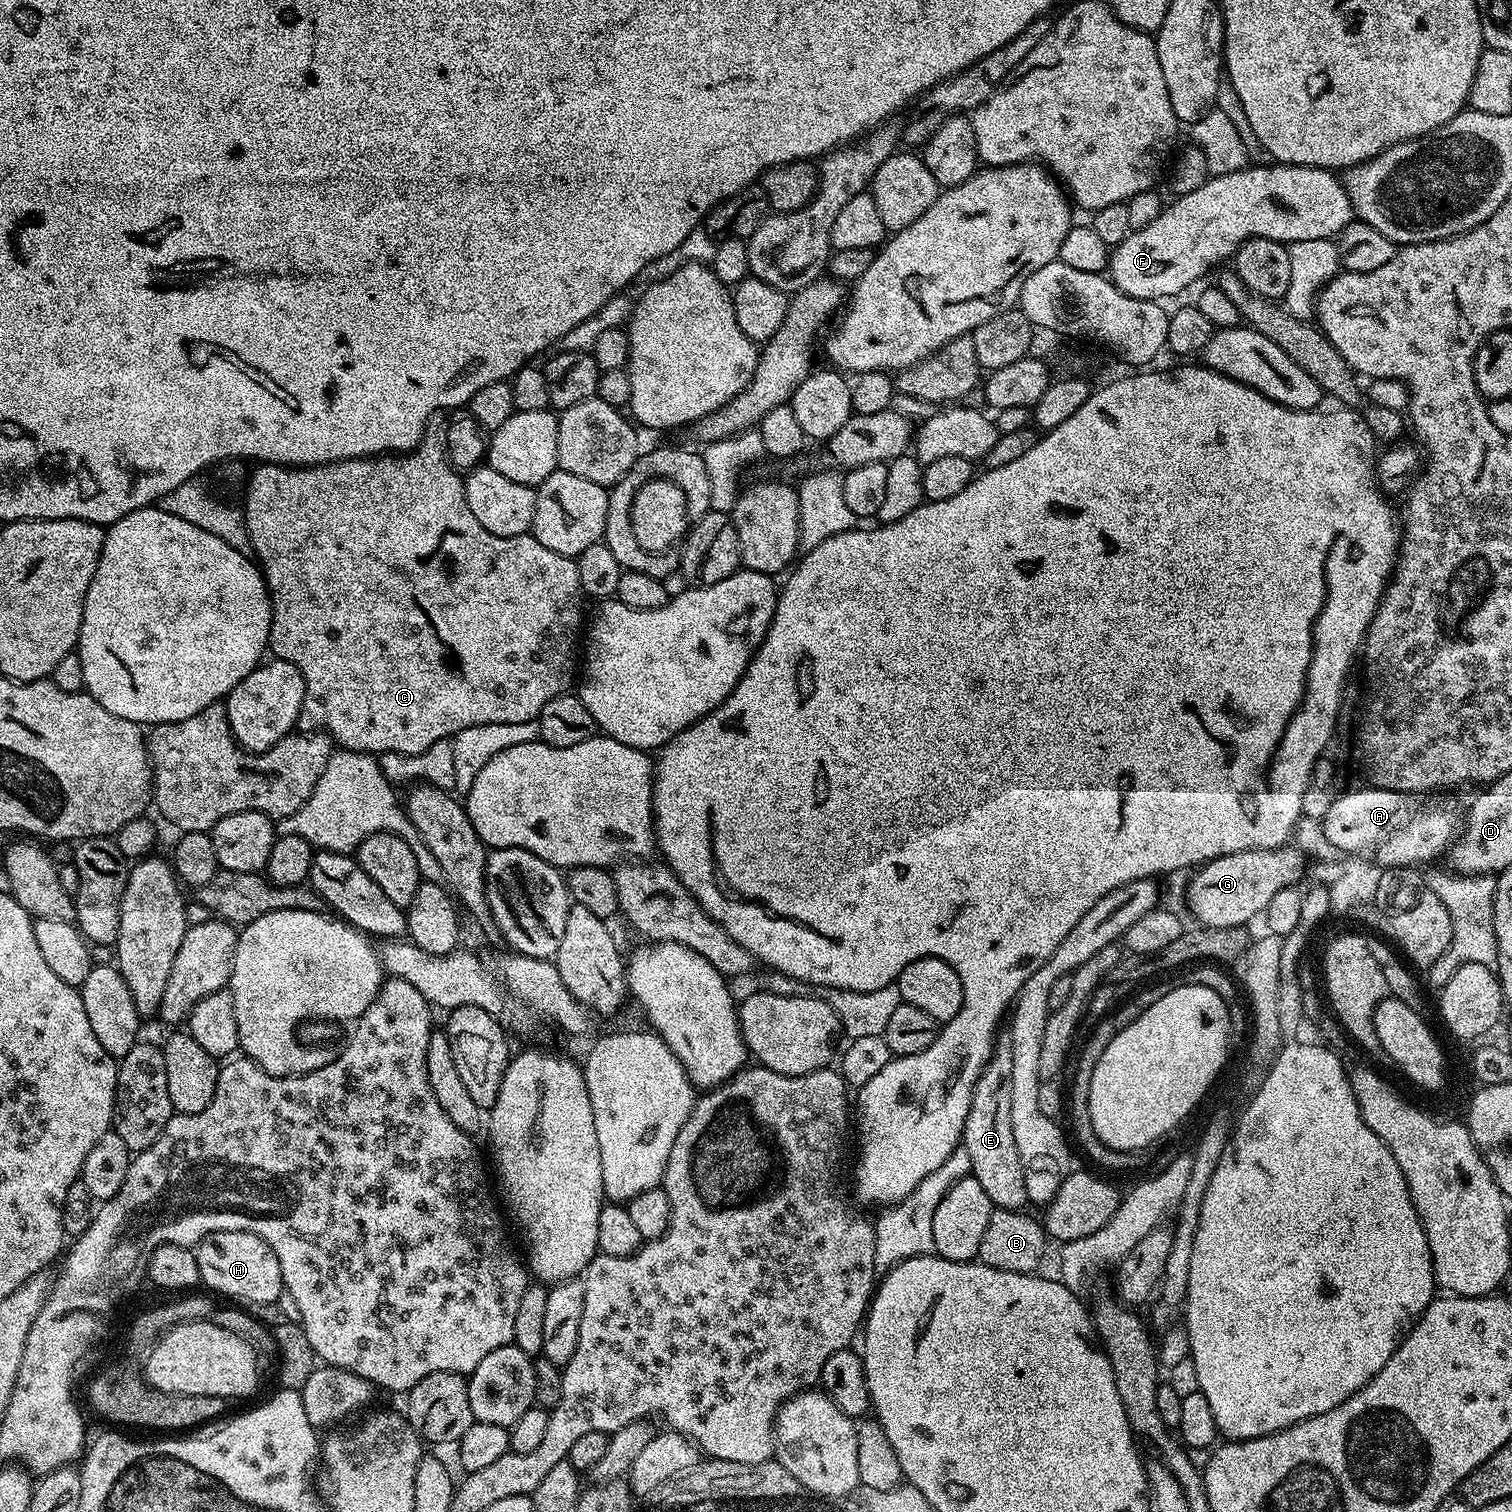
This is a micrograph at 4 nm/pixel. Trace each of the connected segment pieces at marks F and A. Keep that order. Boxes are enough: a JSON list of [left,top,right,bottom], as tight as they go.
[[1110,162,1354,301],[1324,786,1458,869]]

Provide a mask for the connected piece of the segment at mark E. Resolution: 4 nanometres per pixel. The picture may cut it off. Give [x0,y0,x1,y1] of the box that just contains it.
[962,1035,1028,1209]

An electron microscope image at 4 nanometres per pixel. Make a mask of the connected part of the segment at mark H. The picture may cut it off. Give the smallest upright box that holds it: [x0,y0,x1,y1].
[194,1230,285,1306]

